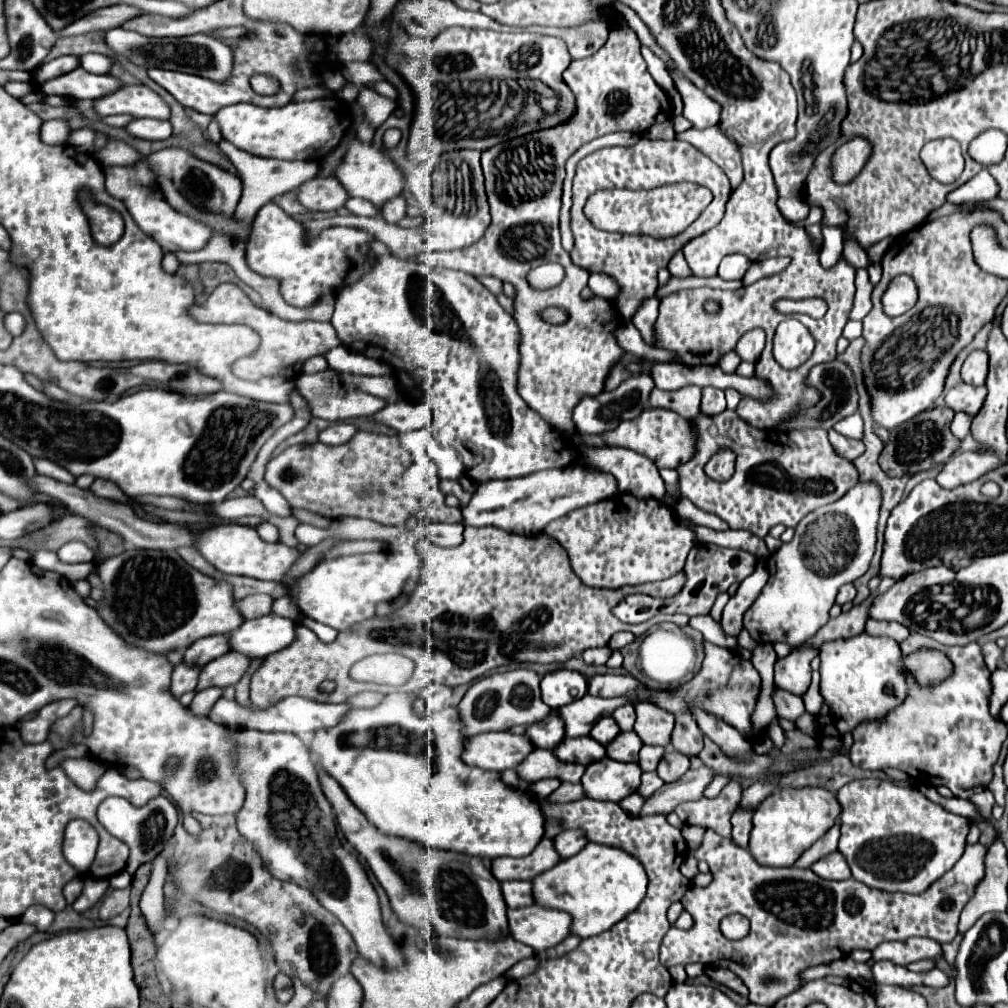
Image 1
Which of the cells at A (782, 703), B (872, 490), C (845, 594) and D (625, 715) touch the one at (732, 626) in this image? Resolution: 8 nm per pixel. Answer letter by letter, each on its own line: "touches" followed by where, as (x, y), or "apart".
A: apart
B: touches (759, 593)
C: apart
D: apart

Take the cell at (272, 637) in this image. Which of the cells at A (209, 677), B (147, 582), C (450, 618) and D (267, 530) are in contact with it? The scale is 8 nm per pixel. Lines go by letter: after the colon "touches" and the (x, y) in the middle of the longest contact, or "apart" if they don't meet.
A: touches (241, 653)
B: touches (237, 628)
C: touches (285, 646)
D: apart

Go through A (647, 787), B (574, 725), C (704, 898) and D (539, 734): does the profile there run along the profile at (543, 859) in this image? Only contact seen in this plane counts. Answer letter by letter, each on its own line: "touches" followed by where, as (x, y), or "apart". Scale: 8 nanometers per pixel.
A: apart
B: apart
C: apart
D: apart

